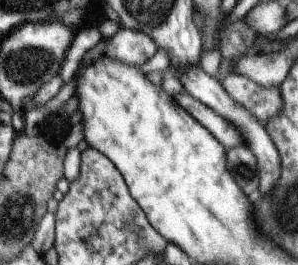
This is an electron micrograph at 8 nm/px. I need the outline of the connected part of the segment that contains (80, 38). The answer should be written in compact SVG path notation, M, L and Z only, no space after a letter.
M88 25L76 30L75 37L66 53L62 69L59 73L62 86L72 80L79 69L80 61L85 53L93 48L102 38L100 29L88 28Z

